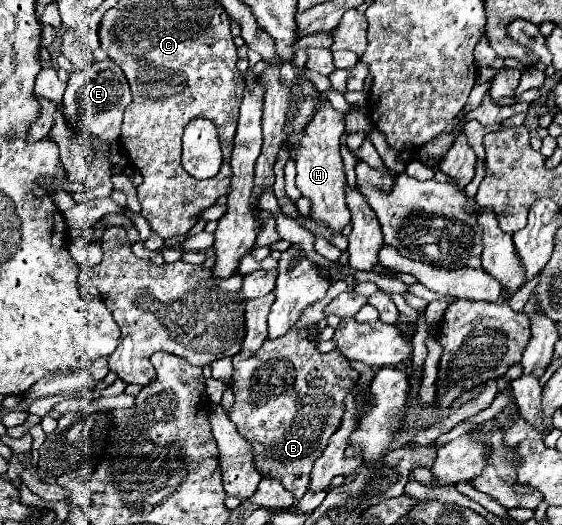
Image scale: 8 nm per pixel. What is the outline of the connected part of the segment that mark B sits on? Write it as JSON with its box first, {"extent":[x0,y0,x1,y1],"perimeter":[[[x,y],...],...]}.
{"extent":[227,280,359,500],"perimeter":[[[343,280],[331,282],[325,298],[307,306],[285,336],[265,340],[255,354],[241,352],[233,356],[231,388],[235,402],[227,416],[237,426],[237,432],[251,444],[257,472],[267,478],[277,478],[295,500],[307,492],[313,462],[325,452],[323,448],[329,436],[341,424],[345,394],[349,394],[353,382],[359,378],[359,372],[349,366],[339,350],[323,354],[313,346],[325,304],[353,288],[353,284]]]}

